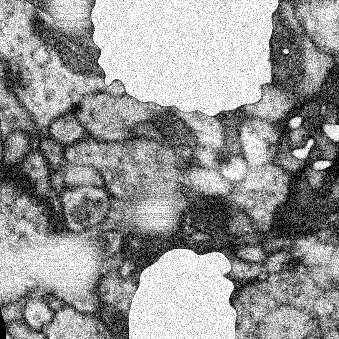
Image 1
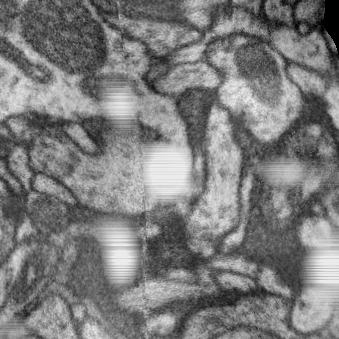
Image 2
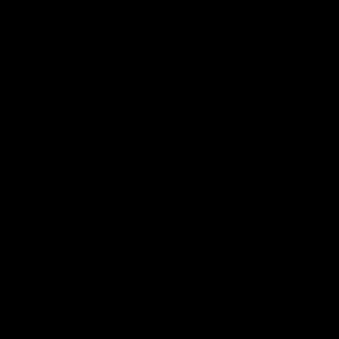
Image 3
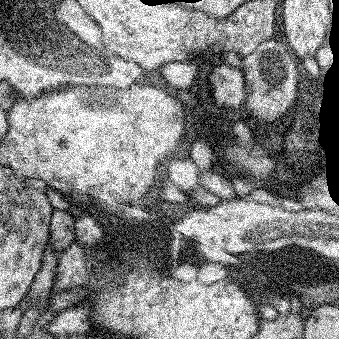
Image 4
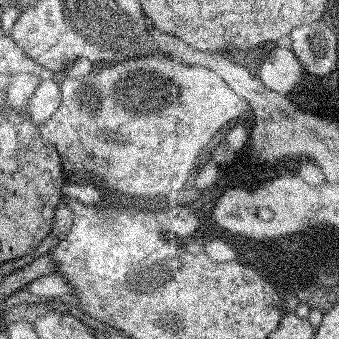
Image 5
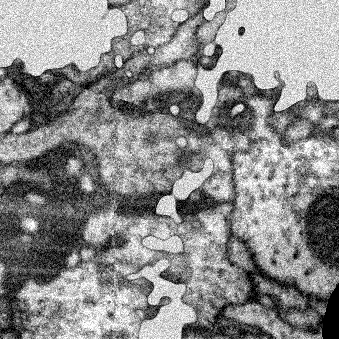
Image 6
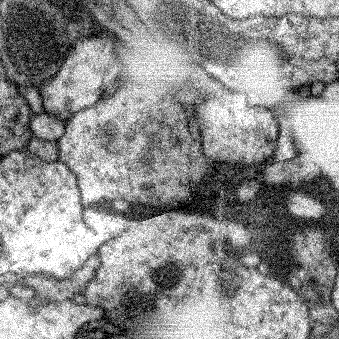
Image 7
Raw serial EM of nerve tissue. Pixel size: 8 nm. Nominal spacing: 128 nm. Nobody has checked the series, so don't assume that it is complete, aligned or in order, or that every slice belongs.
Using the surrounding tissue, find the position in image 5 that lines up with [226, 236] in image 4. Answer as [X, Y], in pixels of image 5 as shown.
[258, 220]

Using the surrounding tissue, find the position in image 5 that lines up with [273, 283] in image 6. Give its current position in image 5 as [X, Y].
[14, 259]

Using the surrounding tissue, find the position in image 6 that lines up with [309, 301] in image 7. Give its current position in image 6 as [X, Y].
[27, 290]

